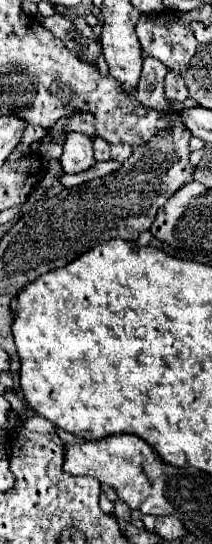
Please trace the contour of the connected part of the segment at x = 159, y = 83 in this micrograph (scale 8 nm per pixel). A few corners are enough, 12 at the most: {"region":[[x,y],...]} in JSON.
{"region":[[146,58],[136,94],[140,104],[176,116],[164,96],[168,68]]}

